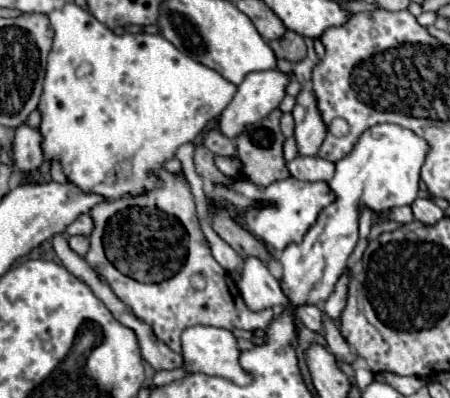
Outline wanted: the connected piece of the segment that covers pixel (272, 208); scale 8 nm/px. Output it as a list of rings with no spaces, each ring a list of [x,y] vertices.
[[[294,177],[276,181],[268,187],[256,187],[248,179],[238,179],[230,185],[214,185],[214,189],[208,193],[208,201],[222,201],[244,229],[272,249],[284,249],[290,243],[300,243],[306,231],[316,223],[320,211],[334,199],[336,195],[330,191],[328,183],[308,183]]]

